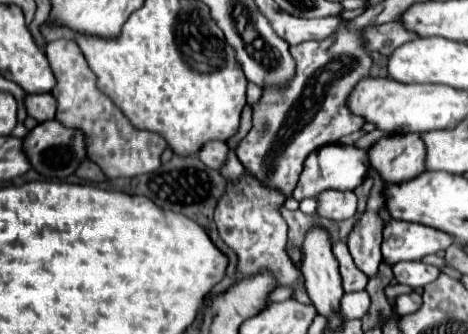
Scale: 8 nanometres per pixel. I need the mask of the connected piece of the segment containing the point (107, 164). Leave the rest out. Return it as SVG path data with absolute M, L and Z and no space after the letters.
M52 41L46 45L46 57L56 75L56 87L52 95L58 101L56 119L64 125L82 129L88 135L88 157L100 165L100 169L110 177L136 177L144 173L152 173L160 167L160 155L166 149L166 141L162 135L152 131L136 129L130 119L114 105L114 101L104 95L96 85L96 75L90 71L80 47L76 41Z

